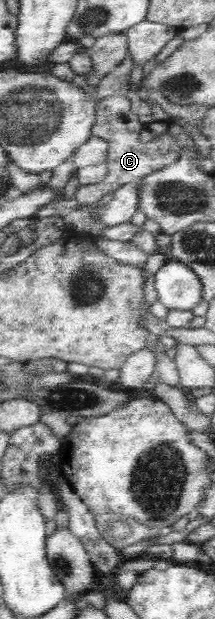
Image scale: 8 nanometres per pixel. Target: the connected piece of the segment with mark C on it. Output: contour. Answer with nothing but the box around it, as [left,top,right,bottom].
[75,95,179,204]

